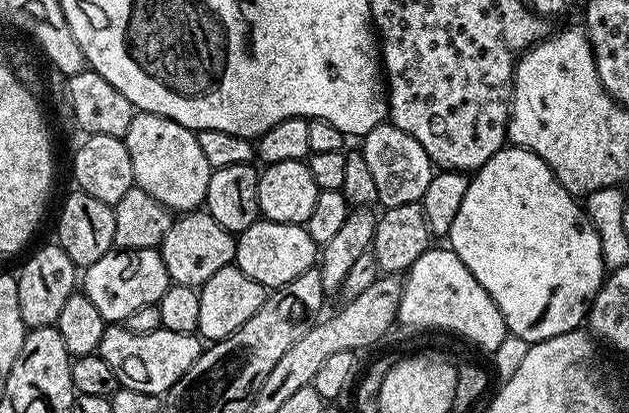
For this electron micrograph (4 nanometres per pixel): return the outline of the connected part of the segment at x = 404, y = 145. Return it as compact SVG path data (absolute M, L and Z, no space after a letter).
M382 123L366 133L360 142L359 151L367 159L367 168L375 178L377 200L385 209L399 207L401 204L415 204L425 196L431 183L435 166L429 160L427 151L407 131L399 131L391 123Z

